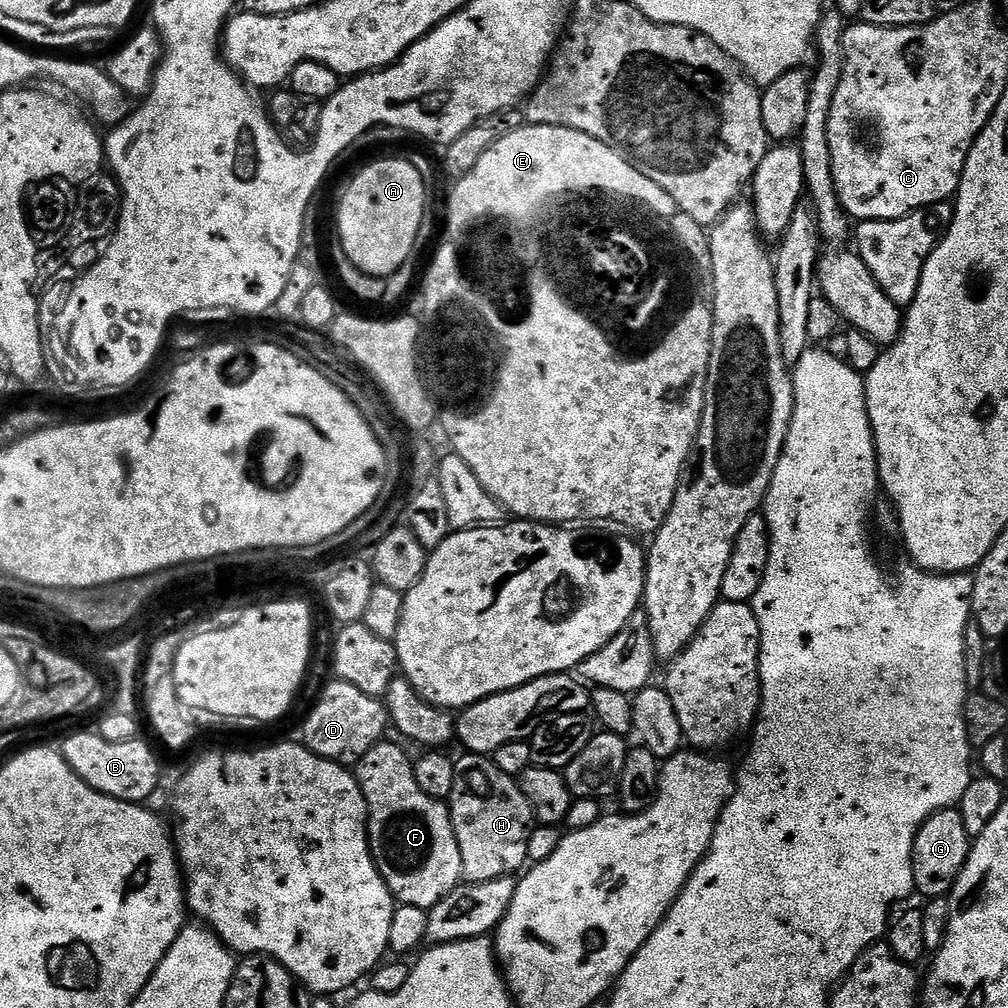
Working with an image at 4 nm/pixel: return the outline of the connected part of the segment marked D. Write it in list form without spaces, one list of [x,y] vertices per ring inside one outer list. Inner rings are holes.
[[[333,679],[331,683],[321,690],[316,705],[304,720],[302,743],[324,760],[355,766],[375,744],[385,739],[390,728],[388,710],[384,707],[383,699],[362,694],[362,690],[358,690],[358,686],[350,686],[350,682]]]

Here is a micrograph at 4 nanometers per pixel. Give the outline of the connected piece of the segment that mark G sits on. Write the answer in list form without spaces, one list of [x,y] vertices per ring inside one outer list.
[[[959,807],[943,808],[930,818],[918,830],[912,843],[912,873],[916,883],[915,891],[921,892],[924,898],[933,896],[948,896],[954,882],[958,882],[958,874],[968,861],[972,849],[973,837],[966,834],[966,825],[962,822]]]

